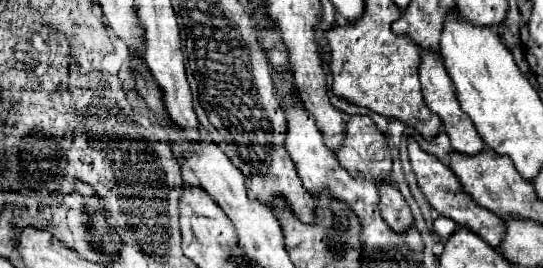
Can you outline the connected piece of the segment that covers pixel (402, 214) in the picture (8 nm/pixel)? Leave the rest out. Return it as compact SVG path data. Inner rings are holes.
M379 183L379 195L381 195L379 211L381 211L381 217L385 219L385 223L389 223L389 227L395 233L405 233L407 229L411 229L413 215L411 215L407 201L399 193L399 189L391 183Z

